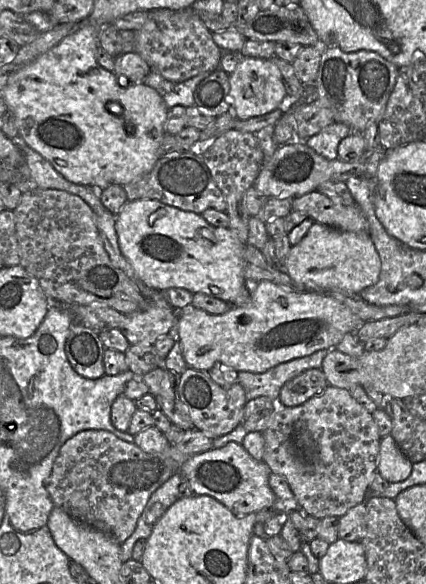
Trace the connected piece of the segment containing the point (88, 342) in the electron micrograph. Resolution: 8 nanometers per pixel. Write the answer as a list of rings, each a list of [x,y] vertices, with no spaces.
[[[84,325],[71,326],[65,353],[72,368],[81,376],[97,379],[105,375],[104,347],[97,332]]]

